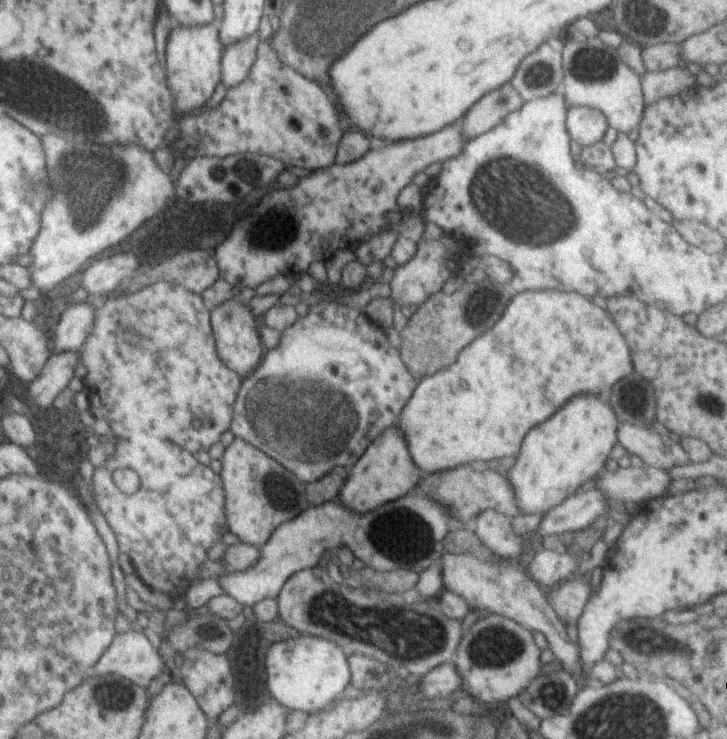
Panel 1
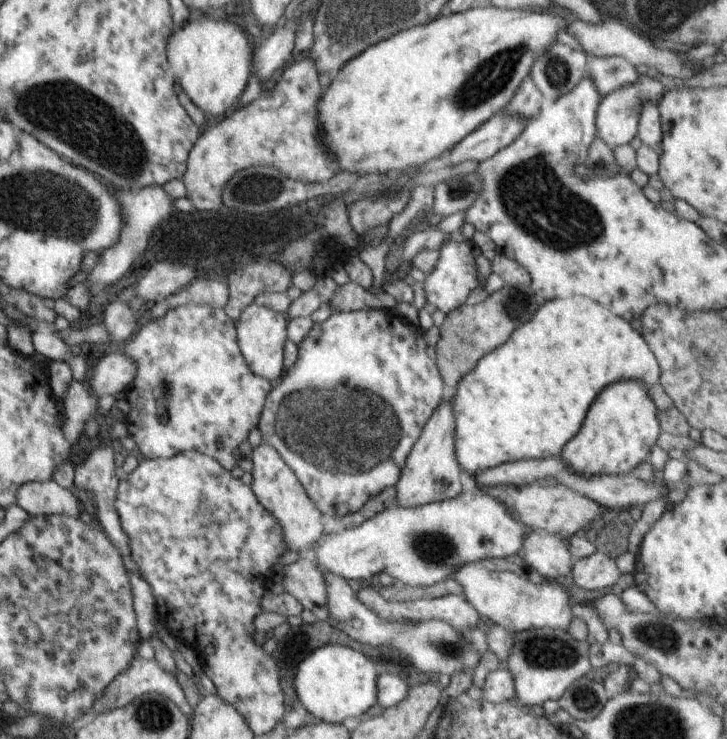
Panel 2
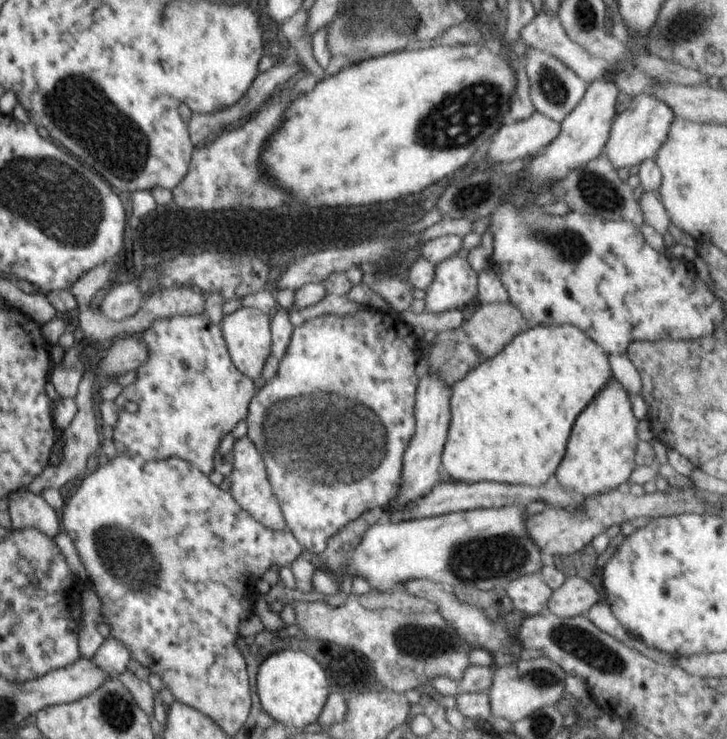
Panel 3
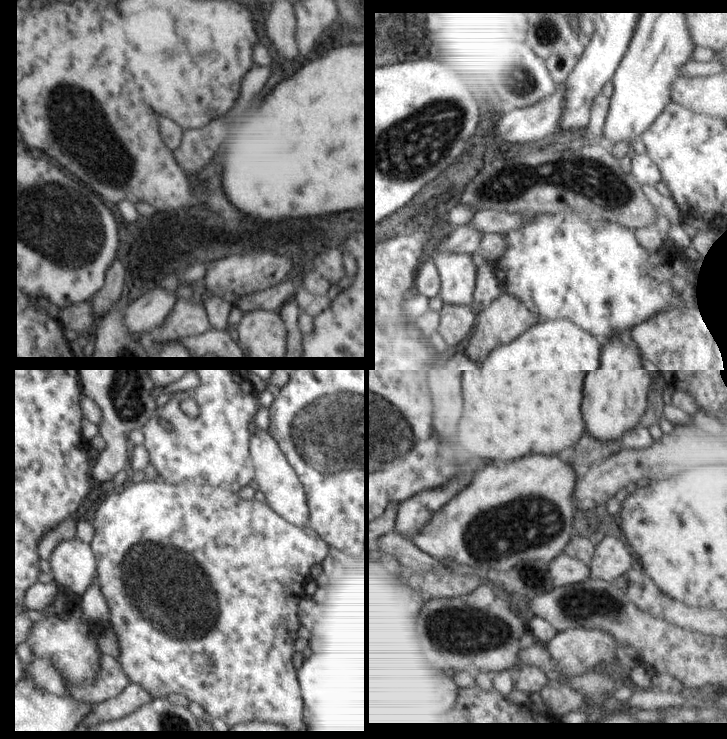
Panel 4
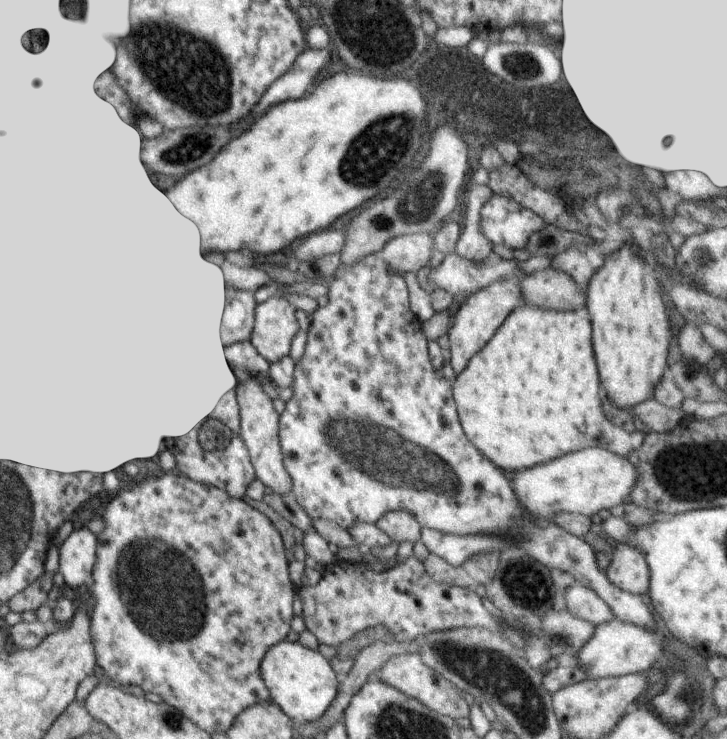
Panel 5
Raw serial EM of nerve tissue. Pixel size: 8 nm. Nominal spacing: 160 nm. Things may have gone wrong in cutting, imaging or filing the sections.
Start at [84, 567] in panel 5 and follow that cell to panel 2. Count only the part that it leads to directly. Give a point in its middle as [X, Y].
[37, 498]

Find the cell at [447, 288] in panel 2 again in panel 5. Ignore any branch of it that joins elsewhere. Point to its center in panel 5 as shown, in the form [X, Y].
[506, 223]

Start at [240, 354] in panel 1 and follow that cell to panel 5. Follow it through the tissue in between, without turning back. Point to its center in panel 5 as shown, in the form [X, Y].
[276, 322]

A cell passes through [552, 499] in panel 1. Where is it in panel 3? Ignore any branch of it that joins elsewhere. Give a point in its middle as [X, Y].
[602, 454]

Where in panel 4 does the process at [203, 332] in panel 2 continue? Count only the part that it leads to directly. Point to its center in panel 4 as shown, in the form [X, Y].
[180, 448]

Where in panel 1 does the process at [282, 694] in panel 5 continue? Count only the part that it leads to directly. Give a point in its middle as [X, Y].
[309, 673]

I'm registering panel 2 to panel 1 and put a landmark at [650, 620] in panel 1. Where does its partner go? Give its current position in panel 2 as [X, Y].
[687, 621]

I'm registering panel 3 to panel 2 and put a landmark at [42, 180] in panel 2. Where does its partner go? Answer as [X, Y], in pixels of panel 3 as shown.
[38, 171]

